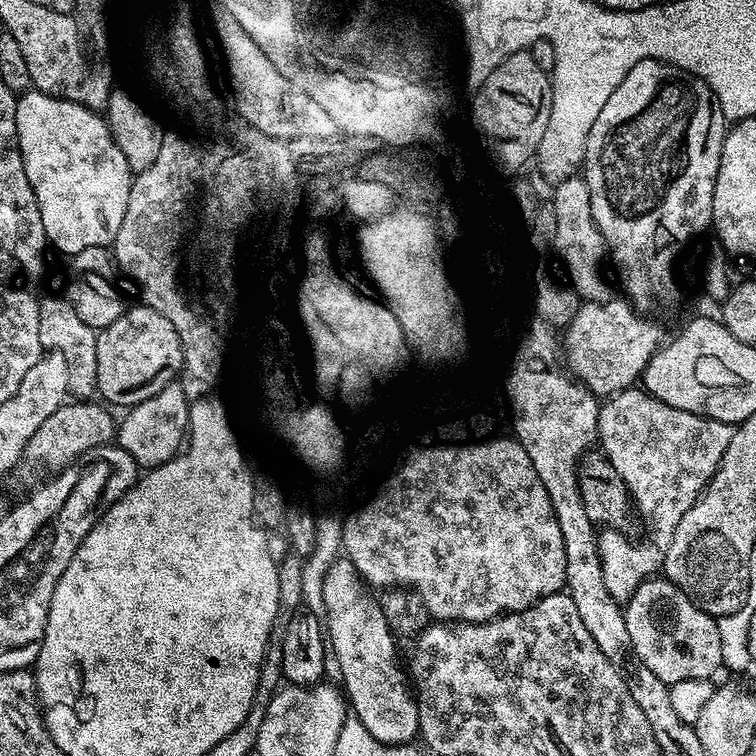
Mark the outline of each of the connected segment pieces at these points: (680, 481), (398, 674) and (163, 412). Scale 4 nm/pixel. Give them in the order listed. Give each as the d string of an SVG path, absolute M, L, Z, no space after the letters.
M633 386L603 401L598 434L601 443L604 442L603 455L618 470L618 474L622 474L629 497L634 501L635 511L637 508L652 524L675 526L682 514L686 514L686 510L695 506L704 495L724 460L733 431L733 425L711 420L709 416L699 416L690 410L679 409L678 406L670 406L645 392L643 387Z
M346 558L333 560L322 586L326 636L330 648L338 656L342 668L342 688L354 715L382 743L411 745L417 739L420 728L416 697L413 689L408 689L400 660L396 657L397 637L387 624L379 599L371 594L369 585L352 563Z
M180 382L167 384L154 398L146 398L146 402L138 402L123 413L114 437L115 443L130 454L130 458L141 469L157 468L171 460L181 449L182 439L188 428L189 397L184 397L184 388Z

